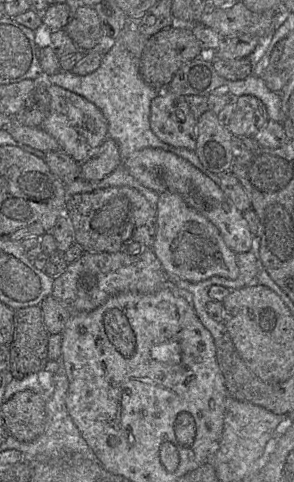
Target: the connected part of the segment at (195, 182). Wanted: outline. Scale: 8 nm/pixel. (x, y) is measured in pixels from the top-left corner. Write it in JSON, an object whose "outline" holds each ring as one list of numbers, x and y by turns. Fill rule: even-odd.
{"outline":[[146,148,123,160,122,166,144,187,158,193,172,192,207,218,220,232,226,246,234,253,249,252,253,235,243,213,224,194,219,185,190,162,160,149]]}

